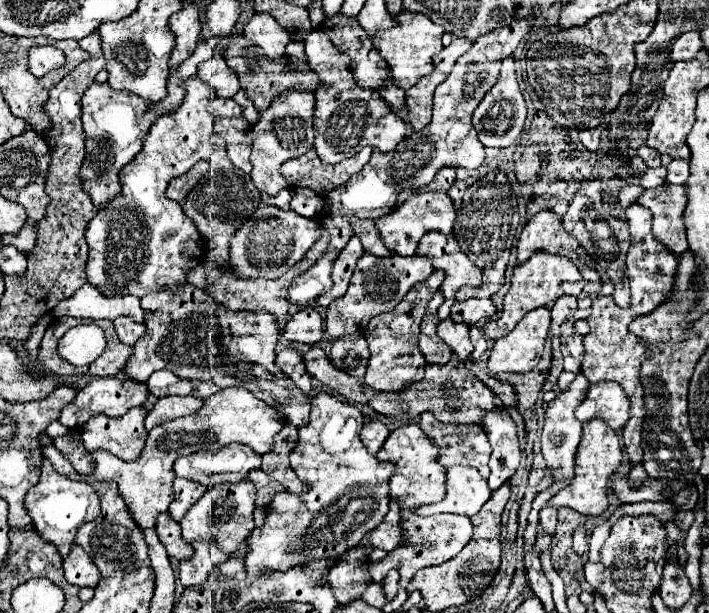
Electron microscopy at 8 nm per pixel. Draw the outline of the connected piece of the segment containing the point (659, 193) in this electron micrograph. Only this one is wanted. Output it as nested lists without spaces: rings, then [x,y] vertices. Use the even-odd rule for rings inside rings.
[[[662,183],[656,189],[644,191],[636,199],[636,203],[652,213],[654,239],[680,257],[688,249],[684,219],[682,219],[684,205],[686,205],[685,185]]]

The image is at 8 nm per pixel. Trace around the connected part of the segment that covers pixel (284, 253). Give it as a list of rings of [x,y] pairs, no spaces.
[[[262,205],[252,213],[252,217],[248,221],[244,221],[244,225],[230,239],[228,267],[234,271],[236,277],[242,277],[242,279],[258,279],[258,277],[268,279],[266,271],[270,267],[298,263],[300,259],[304,259],[308,249],[318,239],[320,239],[320,231],[318,231],[318,223],[314,219],[300,217],[298,213],[294,213],[290,209],[284,211],[278,207]]]

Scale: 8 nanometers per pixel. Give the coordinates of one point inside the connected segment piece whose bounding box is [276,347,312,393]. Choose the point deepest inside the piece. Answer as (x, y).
(291, 362)

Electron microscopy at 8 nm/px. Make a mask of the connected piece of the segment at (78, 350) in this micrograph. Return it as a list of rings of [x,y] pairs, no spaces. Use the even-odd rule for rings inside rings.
[[[94,323],[81,324],[61,338],[58,353],[73,365],[84,366],[98,358],[105,347],[105,334],[100,327]]]

